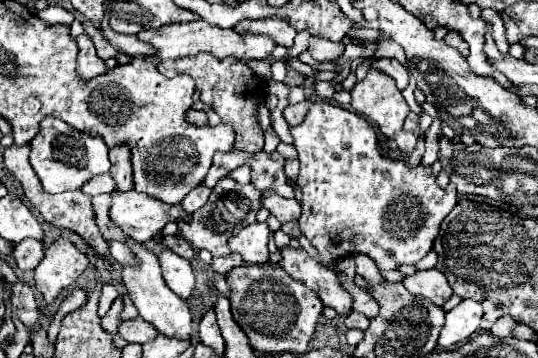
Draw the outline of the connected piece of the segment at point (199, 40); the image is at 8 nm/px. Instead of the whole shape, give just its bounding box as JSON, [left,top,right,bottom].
[136,20,276,60]

